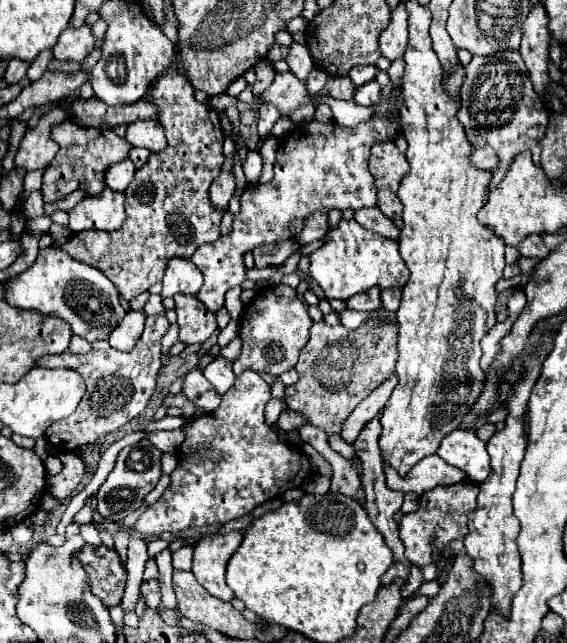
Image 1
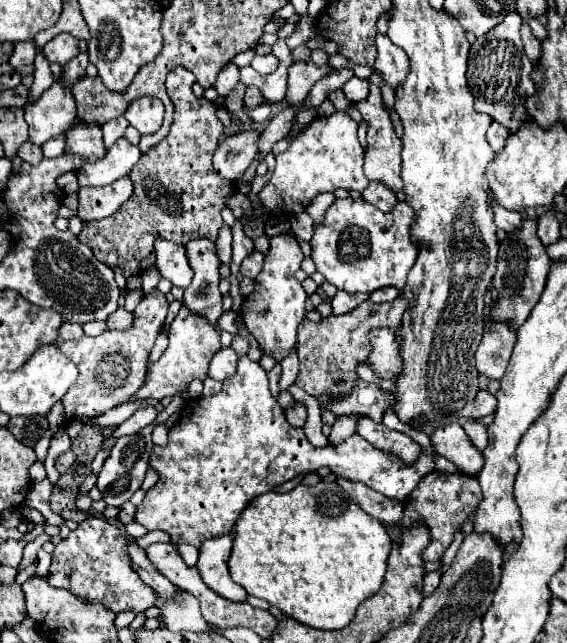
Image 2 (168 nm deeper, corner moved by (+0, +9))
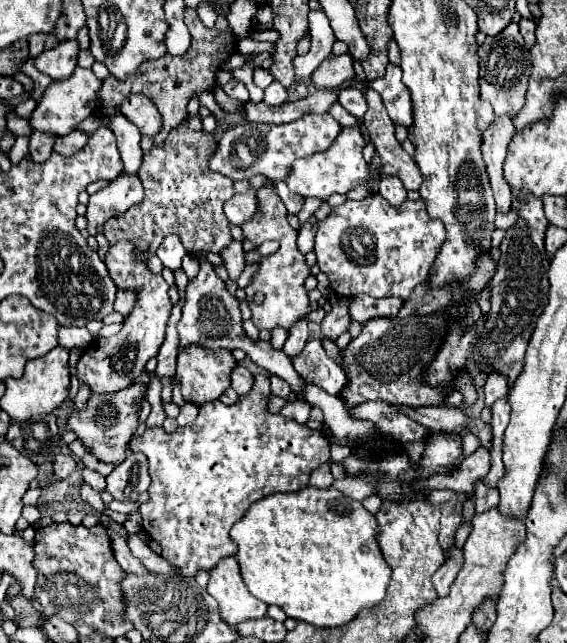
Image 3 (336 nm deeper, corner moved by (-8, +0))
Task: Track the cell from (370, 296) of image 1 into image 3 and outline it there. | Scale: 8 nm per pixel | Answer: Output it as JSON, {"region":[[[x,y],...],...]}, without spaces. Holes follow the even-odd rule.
{"region":[[[331,294],[329,302],[331,302],[333,310],[323,318],[321,334],[327,340],[337,340],[339,334],[343,334],[349,328],[349,324],[351,324],[349,306],[347,306],[345,298],[339,298],[339,294]]]}

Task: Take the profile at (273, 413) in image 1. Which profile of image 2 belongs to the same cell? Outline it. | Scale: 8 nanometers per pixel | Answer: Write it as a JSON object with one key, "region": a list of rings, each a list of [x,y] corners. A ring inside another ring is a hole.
{"region":[[[291,353],[287,359],[283,359],[283,361],[281,361],[281,367],[283,367],[283,375],[281,375],[281,379],[279,379],[279,389],[285,391],[285,389],[289,389],[289,385],[295,383],[297,373],[299,373],[297,353]]]}

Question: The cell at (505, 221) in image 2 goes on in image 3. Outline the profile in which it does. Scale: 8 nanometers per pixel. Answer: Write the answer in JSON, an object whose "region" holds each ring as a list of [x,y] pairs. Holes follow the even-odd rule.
{"region":[[[495,116],[491,126],[483,132],[483,158],[487,164],[487,174],[493,186],[493,196],[497,202],[497,212],[507,214],[511,210],[511,188],[503,178],[503,160],[507,154],[507,144],[515,134],[515,116]]]}

